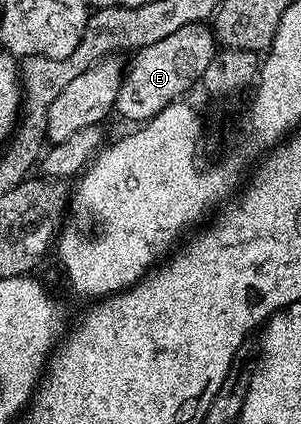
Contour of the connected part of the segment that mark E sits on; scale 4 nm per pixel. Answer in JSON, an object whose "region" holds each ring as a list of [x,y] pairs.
{"region":[[[206,23],[184,25],[184,29],[176,29],[164,41],[156,41],[156,45],[139,47],[133,52],[134,59],[125,68],[122,84],[114,101],[114,111],[124,118],[131,119],[134,125],[141,125],[147,119],[156,117],[170,103],[179,102],[201,80],[204,69],[208,69],[208,61],[212,61],[216,50],[213,30]]]}

